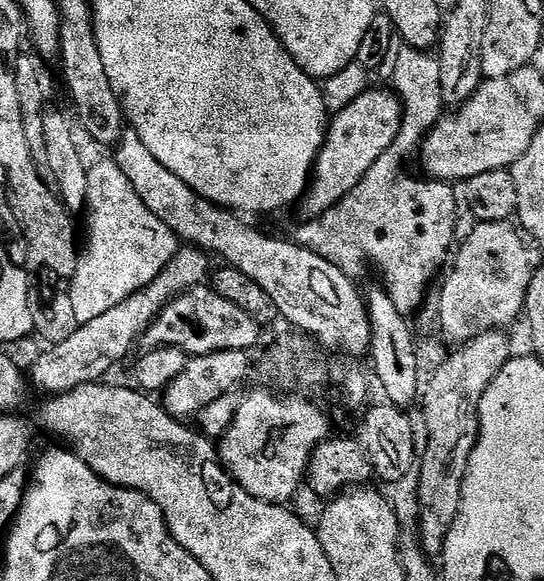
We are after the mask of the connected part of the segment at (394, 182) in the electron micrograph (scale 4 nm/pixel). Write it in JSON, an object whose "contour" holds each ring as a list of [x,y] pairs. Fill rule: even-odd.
{"contour":[[[401,47],[401,50],[396,50],[395,59],[396,57],[391,89],[401,99],[401,126],[395,143],[391,143],[391,147],[379,157],[375,167],[367,171],[365,178],[337,206],[328,209],[322,217],[302,220],[302,225],[291,233],[291,240],[315,255],[323,255],[327,263],[335,263],[339,271],[354,279],[360,278],[360,273],[368,267],[370,261],[381,272],[381,277],[385,280],[382,281],[383,288],[391,295],[395,307],[399,307],[401,313],[412,315],[424,303],[425,296],[429,293],[429,284],[436,279],[437,272],[446,268],[445,260],[448,257],[450,260],[451,250],[454,248],[453,236],[457,233],[459,193],[458,190],[457,193],[453,190],[456,188],[452,184],[436,179],[420,181],[405,170],[405,160],[420,150],[426,133],[434,129],[441,120],[446,103],[439,83],[439,63],[432,52]]]}

